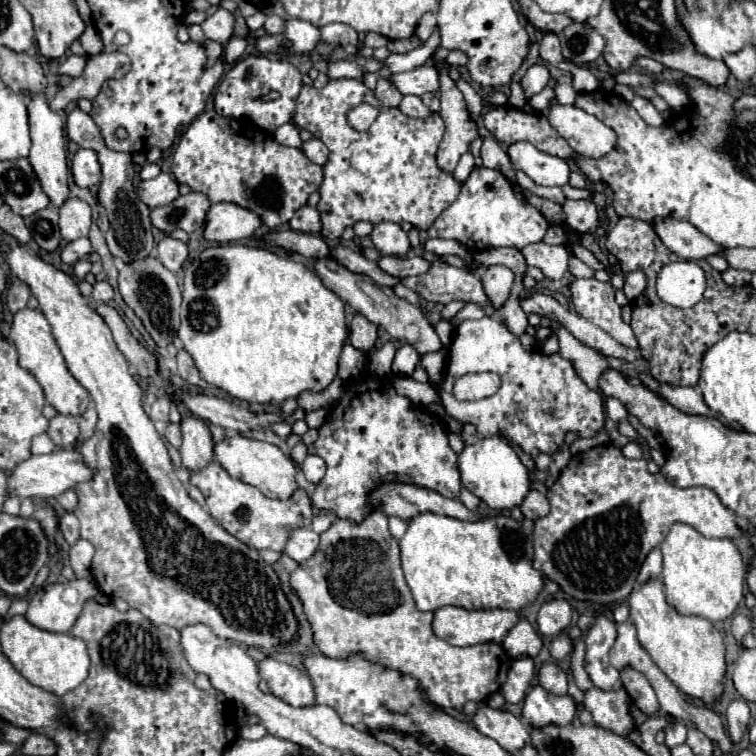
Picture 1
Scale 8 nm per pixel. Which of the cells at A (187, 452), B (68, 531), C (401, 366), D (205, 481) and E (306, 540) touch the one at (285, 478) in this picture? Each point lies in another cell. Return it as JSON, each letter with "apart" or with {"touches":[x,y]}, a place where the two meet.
{"A":{"touches":[213,451]},"B":"apart","C":"apart","D":{"touches":[252,484]},"E":"apart"}

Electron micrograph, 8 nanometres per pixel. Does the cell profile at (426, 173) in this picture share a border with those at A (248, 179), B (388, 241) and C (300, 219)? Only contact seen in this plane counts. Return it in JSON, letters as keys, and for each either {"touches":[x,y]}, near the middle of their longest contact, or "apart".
{"A":{"touches":[323,178]},"B":{"touches":[389,221]},"C":{"touches":[320,219]}}

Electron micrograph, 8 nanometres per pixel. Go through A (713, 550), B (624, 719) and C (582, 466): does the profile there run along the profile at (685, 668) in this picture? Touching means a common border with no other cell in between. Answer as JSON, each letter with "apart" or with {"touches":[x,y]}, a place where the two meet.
{"A":{"touches":[675,607]},"B":"apart","C":{"touches":[630,592]}}

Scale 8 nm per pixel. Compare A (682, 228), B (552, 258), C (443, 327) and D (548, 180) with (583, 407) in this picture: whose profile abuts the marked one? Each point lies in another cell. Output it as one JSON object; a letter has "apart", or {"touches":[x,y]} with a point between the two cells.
{"A":"apart","B":"apart","C":{"touches":[452,336]},"D":"apart"}

